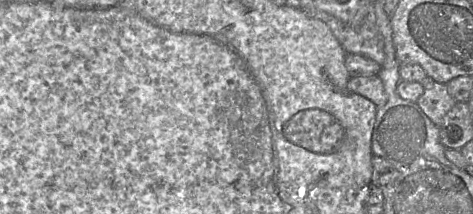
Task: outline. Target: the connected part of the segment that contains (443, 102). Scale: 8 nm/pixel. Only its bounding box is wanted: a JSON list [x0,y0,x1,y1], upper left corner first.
[416,81,456,127]

